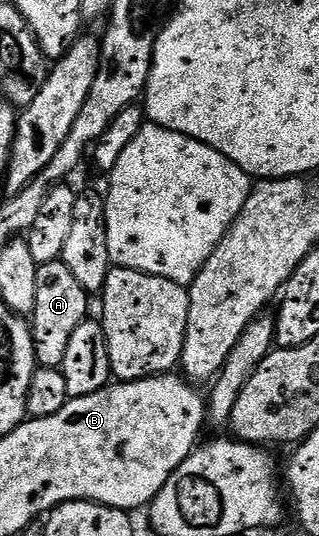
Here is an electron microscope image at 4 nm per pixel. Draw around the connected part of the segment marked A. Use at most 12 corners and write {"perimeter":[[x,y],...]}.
{"perimeter":[[61,260],[39,265],[39,367],[61,367],[91,299]]}

